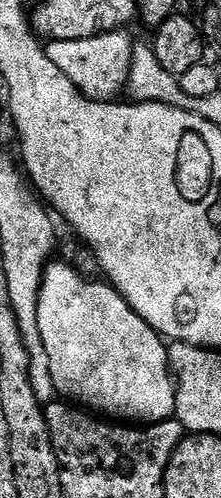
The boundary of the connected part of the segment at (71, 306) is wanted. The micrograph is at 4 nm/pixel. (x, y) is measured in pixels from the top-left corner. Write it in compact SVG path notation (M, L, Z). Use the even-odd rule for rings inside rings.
M66 262L58 263L46 267L39 290L39 334L43 338L43 350L47 350L54 393L69 402L82 400L89 404L85 406L90 413L113 422L144 426L170 419L175 413L177 390L169 370L166 341L131 310L112 284L101 278L81 276Z

